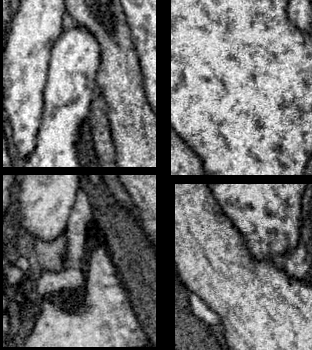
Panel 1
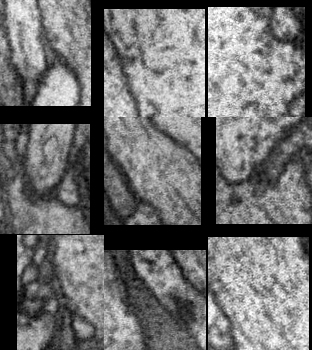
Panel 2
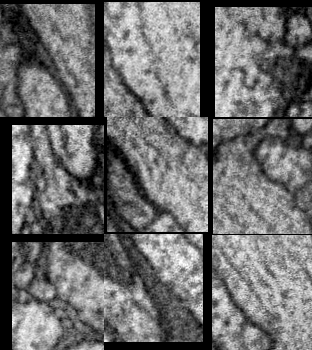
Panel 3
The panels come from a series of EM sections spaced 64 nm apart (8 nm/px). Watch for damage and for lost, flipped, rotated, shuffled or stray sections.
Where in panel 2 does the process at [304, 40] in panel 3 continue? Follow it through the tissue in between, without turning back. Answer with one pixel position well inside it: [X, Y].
[284, 25]

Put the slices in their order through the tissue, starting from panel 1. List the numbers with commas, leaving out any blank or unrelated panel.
1, 2, 3

